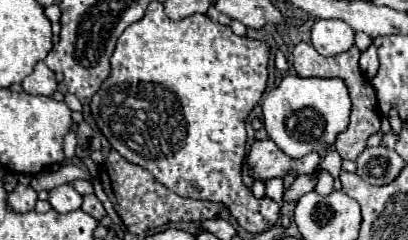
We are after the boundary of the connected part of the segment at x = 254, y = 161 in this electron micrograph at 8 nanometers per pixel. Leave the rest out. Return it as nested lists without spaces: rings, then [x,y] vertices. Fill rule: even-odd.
[[[263,139],[263,141],[255,141],[249,155],[247,155],[247,163],[253,171],[255,179],[271,179],[271,177],[285,177],[285,173],[291,175],[309,175],[317,165],[319,165],[321,157],[317,153],[309,153],[301,159],[293,159],[289,155],[285,155],[271,139]]]

